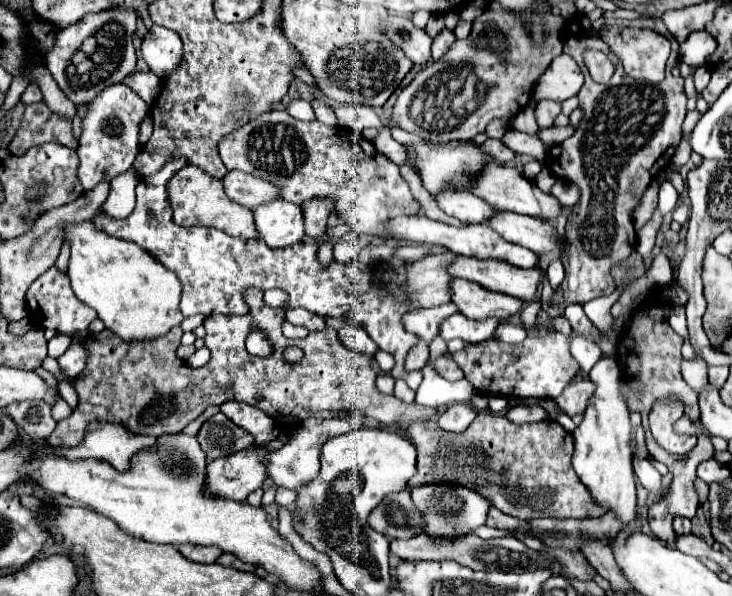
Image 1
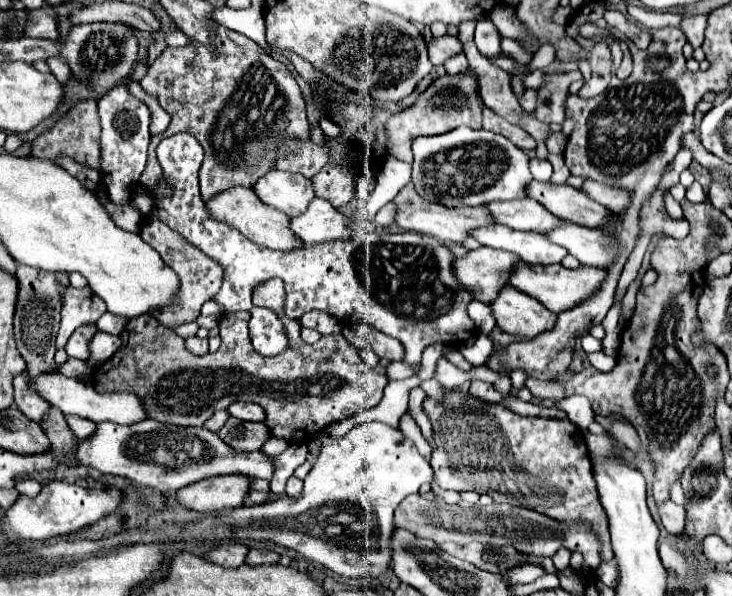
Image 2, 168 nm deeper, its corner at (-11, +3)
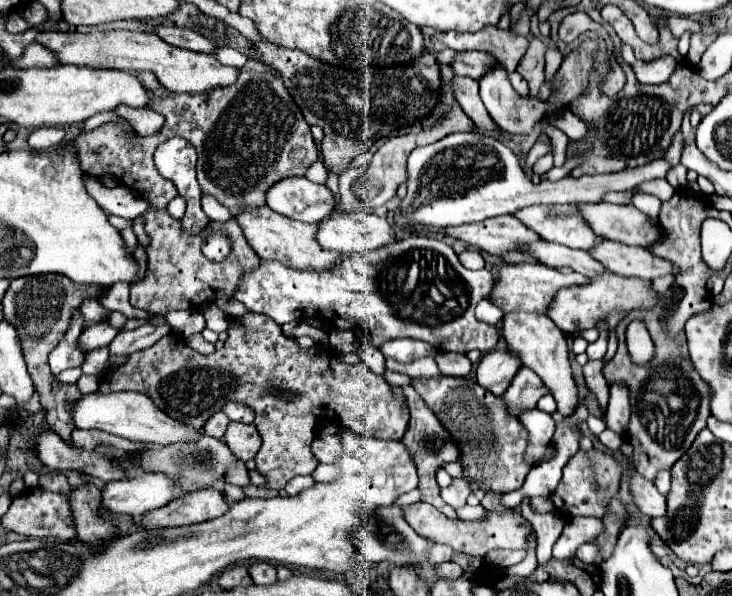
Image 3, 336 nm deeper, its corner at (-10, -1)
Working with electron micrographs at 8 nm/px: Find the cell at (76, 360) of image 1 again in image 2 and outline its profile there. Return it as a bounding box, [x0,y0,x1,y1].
[85,331,119,367]

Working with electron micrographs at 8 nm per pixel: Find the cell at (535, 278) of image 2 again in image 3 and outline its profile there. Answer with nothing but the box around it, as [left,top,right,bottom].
[548,273,658,333]

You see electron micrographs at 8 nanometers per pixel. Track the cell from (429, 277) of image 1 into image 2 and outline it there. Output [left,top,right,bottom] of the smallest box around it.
[453,247,519,303]

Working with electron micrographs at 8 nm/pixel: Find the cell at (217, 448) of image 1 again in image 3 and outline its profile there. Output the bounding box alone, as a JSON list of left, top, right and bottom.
[224,423,260,461]

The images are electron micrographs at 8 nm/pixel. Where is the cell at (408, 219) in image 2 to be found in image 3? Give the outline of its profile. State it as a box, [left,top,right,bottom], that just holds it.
[444,215,540,255]

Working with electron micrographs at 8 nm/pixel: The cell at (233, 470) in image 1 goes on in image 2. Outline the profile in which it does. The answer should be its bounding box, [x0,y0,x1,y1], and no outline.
[177,475,251,513]

